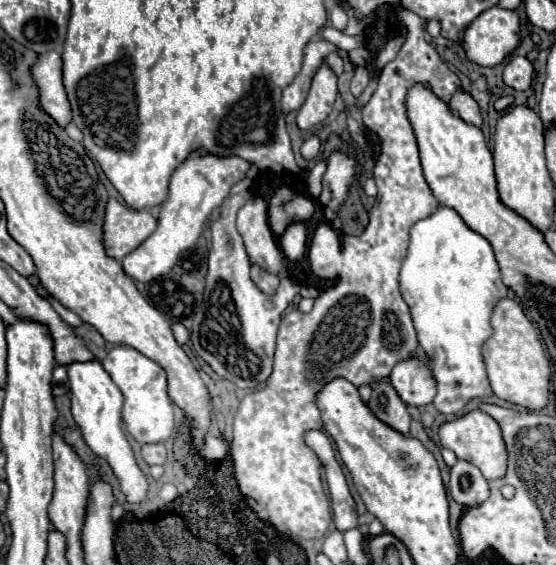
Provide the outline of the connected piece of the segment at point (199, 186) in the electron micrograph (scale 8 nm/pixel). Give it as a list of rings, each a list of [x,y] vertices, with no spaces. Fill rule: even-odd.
[[[204,147],[192,151],[188,159],[180,163],[180,167],[176,167],[176,171],[170,177],[168,197],[160,205],[156,231],[140,247],[136,247],[130,255],[122,259],[122,267],[126,275],[144,283],[160,275],[166,275],[174,267],[178,255],[196,243],[196,239],[202,233],[202,225],[206,223],[206,217],[228,197],[230,187],[244,177],[246,169],[248,169],[248,161],[236,155],[228,155],[228,157],[212,155],[204,151]]]

